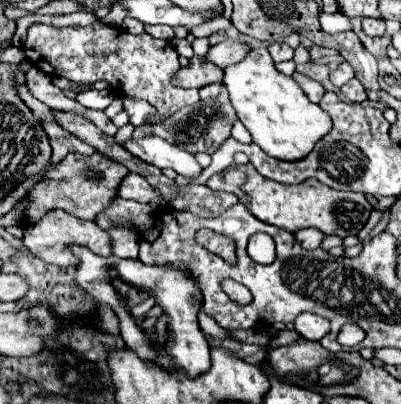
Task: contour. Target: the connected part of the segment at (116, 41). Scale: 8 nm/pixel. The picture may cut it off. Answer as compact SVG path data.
M32 24L22 50L26 60L48 76L62 76L72 82L96 82L102 78L110 82L112 92L150 102L156 106L158 116L148 118L148 122L160 122L182 106L200 100L198 90L184 90L172 84L176 70L180 70L174 46L168 40L154 38L146 32L134 36L122 28L106 24L96 24L94 28L54 28Z

